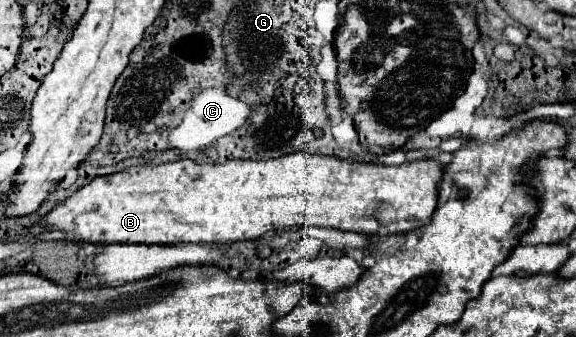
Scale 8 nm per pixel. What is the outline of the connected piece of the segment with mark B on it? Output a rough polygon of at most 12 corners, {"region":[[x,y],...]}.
{"region":[[313,153],[97,177],[49,229],[235,243],[431,221],[443,167]]}

